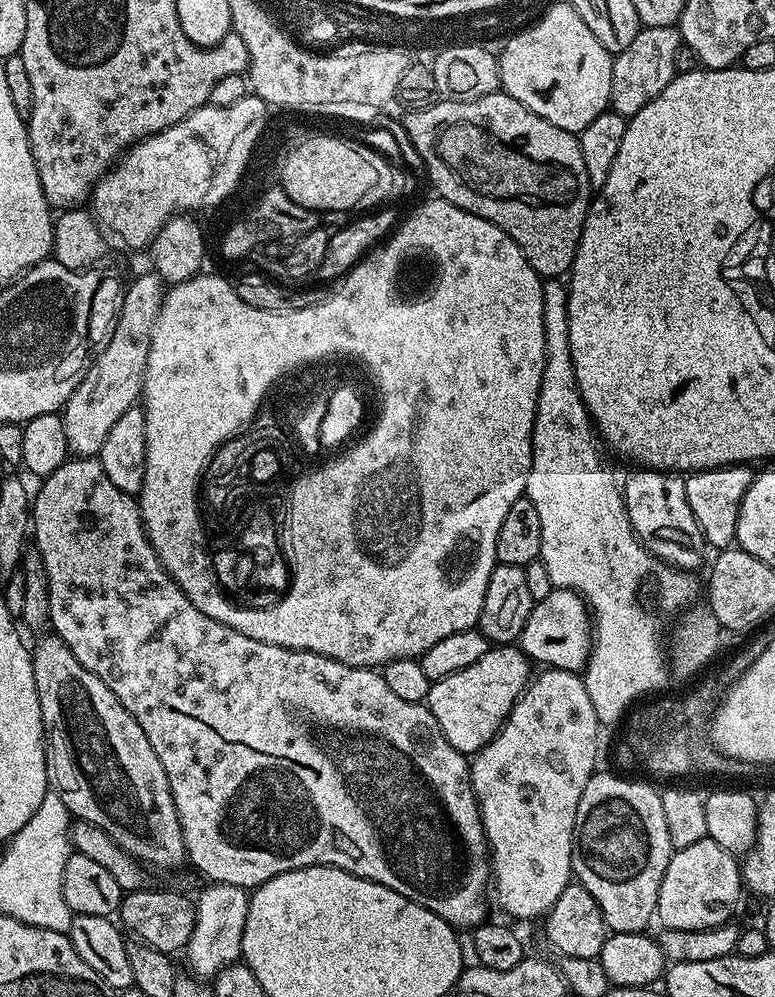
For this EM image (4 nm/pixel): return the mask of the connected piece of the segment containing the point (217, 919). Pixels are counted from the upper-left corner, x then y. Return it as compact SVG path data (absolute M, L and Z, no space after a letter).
M215 882L209 883L207 886L209 888L200 897L195 897L196 921L194 922L194 934L190 934L190 942L186 949L188 964L192 967L189 968L191 975L197 978L214 978L223 968L237 963L241 959L242 930L246 926L246 914L248 913L248 901L250 899L249 893L238 886Z

